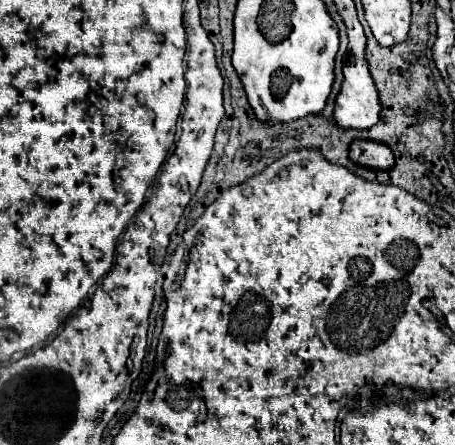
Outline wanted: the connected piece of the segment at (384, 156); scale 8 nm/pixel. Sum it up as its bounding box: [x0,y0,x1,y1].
[349,140,393,170]

